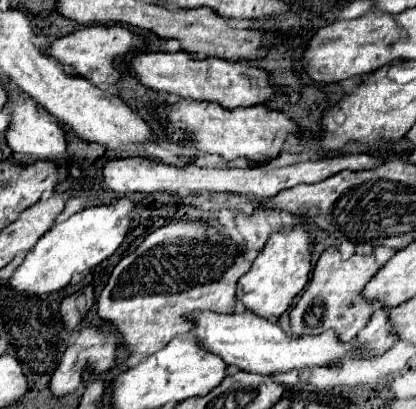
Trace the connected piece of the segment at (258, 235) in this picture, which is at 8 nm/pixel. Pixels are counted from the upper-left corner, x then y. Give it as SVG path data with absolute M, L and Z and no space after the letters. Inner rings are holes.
M263 207L256 208L252 216L236 212L236 228L248 240L248 246L260 252L264 248L264 244L268 242L270 234L284 228L284 222L279 215L279 210L270 210ZM256 212L262 212L262 214L256 214Z

